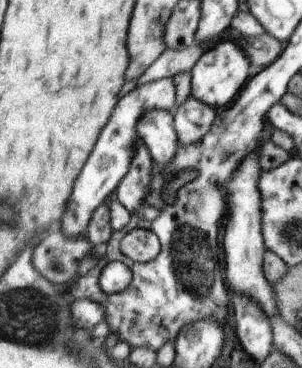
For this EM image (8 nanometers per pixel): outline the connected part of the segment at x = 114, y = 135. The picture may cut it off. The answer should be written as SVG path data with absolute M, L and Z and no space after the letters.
M164 78L157 82L136 87L126 94L118 109L112 117L112 123L104 129L104 135L100 135L100 143L96 145L96 151L92 151L92 159L88 159L88 167L80 173L80 179L76 181L74 191L67 201L66 211L60 221L60 231L69 238L84 238L89 230L89 223L95 214L94 211L103 206L109 193L117 191L119 183L130 170L135 141L140 138L137 132L139 119L144 113L154 108L173 111L177 102L177 85L174 79Z

